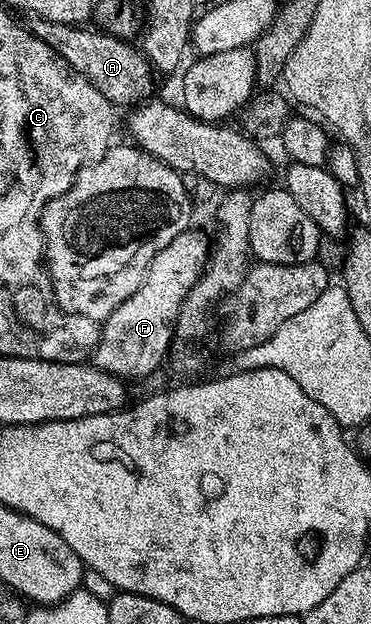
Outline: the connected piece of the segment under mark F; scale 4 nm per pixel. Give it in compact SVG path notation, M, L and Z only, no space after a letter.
M188 229L175 236L175 240L151 260L139 288L135 288L135 292L131 292L131 296L127 296L127 300L123 300L123 304L100 323L101 335L91 355L92 365L122 380L145 378L160 368L175 341L179 312L209 260L210 235L193 233Z

